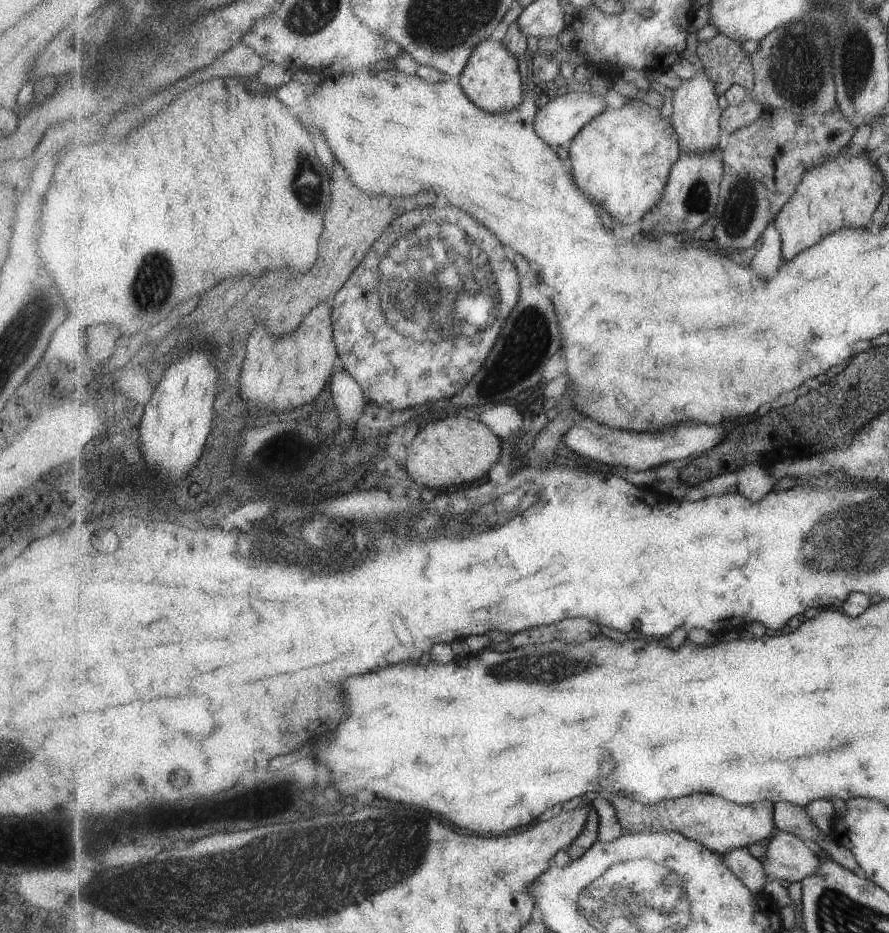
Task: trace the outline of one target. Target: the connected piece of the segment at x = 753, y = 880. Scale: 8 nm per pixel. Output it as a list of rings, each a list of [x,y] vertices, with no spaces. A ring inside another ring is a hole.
[[[737,848],[730,854],[721,855],[721,860],[731,868],[736,876],[744,882],[747,888],[753,893],[763,894],[765,884],[769,882],[769,877],[761,860],[758,860],[749,852],[749,848]]]

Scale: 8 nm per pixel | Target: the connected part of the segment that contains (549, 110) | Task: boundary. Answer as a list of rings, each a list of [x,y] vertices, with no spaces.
[[[589,85],[584,87],[570,88],[569,92],[563,96],[551,97],[551,100],[540,110],[536,116],[537,134],[553,147],[568,146],[573,138],[591,123],[593,118],[609,109],[605,99],[606,94],[594,96]]]

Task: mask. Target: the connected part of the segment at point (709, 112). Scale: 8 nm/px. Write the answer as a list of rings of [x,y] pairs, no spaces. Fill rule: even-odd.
[[[704,68],[674,90],[672,122],[681,138],[682,152],[709,152],[724,144],[725,133],[720,126],[723,110],[719,108],[719,95],[715,90],[715,82],[705,75]]]

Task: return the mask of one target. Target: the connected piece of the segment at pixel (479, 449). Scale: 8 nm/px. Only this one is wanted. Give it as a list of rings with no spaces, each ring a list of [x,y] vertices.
[[[457,414],[426,423],[418,428],[414,439],[406,447],[407,462],[403,466],[403,474],[411,479],[416,487],[426,486],[431,490],[441,490],[448,489],[453,484],[475,483],[475,480],[485,477],[493,465],[501,462],[503,444],[487,424]]]

